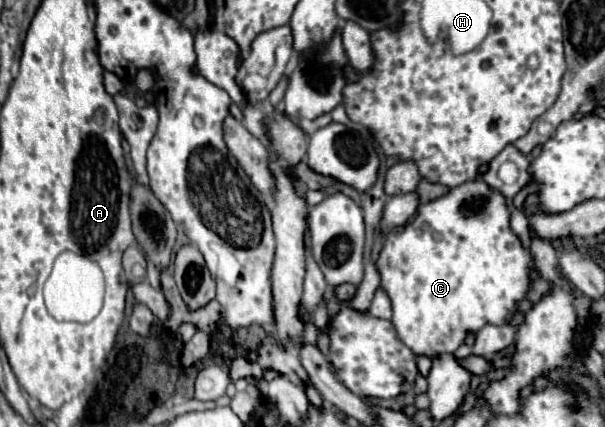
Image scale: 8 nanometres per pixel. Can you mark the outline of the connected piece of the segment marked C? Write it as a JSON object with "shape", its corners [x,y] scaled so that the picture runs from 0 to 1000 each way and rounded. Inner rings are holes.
{"shape":[[[788,419],[745,443],[719,471],[693,480],[689,499],[669,527],[640,546],[623,607],[630,677],[640,681],[646,700],[646,756],[656,789],[686,831],[719,836],[729,827],[752,827],[775,775],[792,775],[805,756],[841,756],[851,733],[851,710],[868,700],[874,677],[874,630],[884,625],[874,588],[845,546],[841,508],[831,457]]]}

